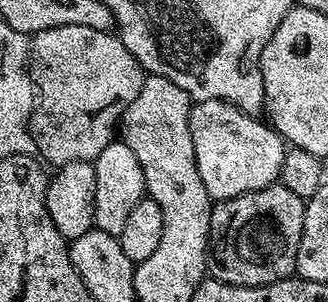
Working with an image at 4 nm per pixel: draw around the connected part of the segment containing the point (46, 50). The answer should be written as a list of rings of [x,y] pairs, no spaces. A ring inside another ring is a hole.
[[[59,25],[53,29],[47,29],[41,33],[37,33],[31,38],[30,76],[36,91],[36,107],[32,110],[32,120],[30,122],[32,138],[36,144],[36,153],[49,166],[52,164],[52,167],[59,167],[66,163],[78,163],[79,161],[93,162],[98,155],[102,155],[105,147],[113,141],[114,134],[117,132],[120,123],[120,118],[123,117],[126,107],[130,107],[130,103],[134,103],[134,95],[138,95],[138,91],[142,91],[142,83],[146,74],[144,68],[138,63],[138,59],[134,59],[134,55],[130,55],[130,51],[126,51],[126,47],[121,43],[119,36],[115,32],[94,31],[94,27],[82,27],[81,25]]]

